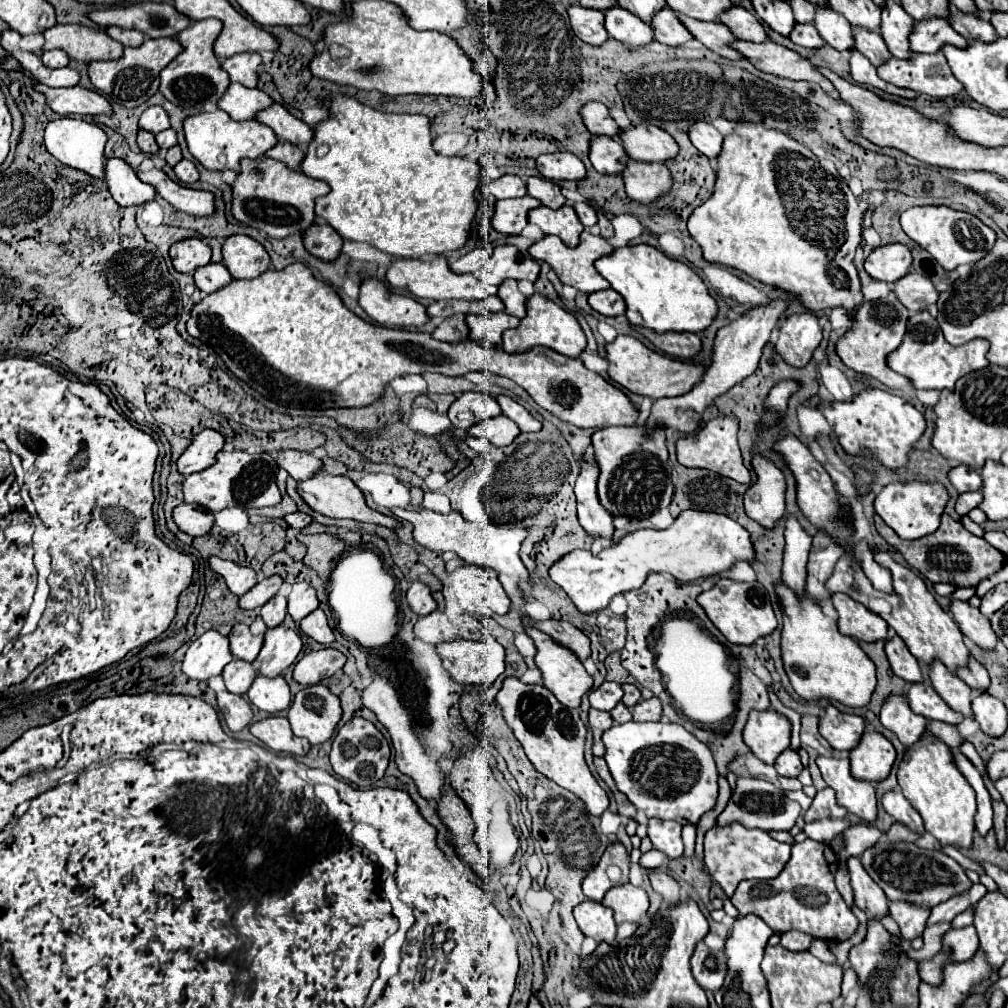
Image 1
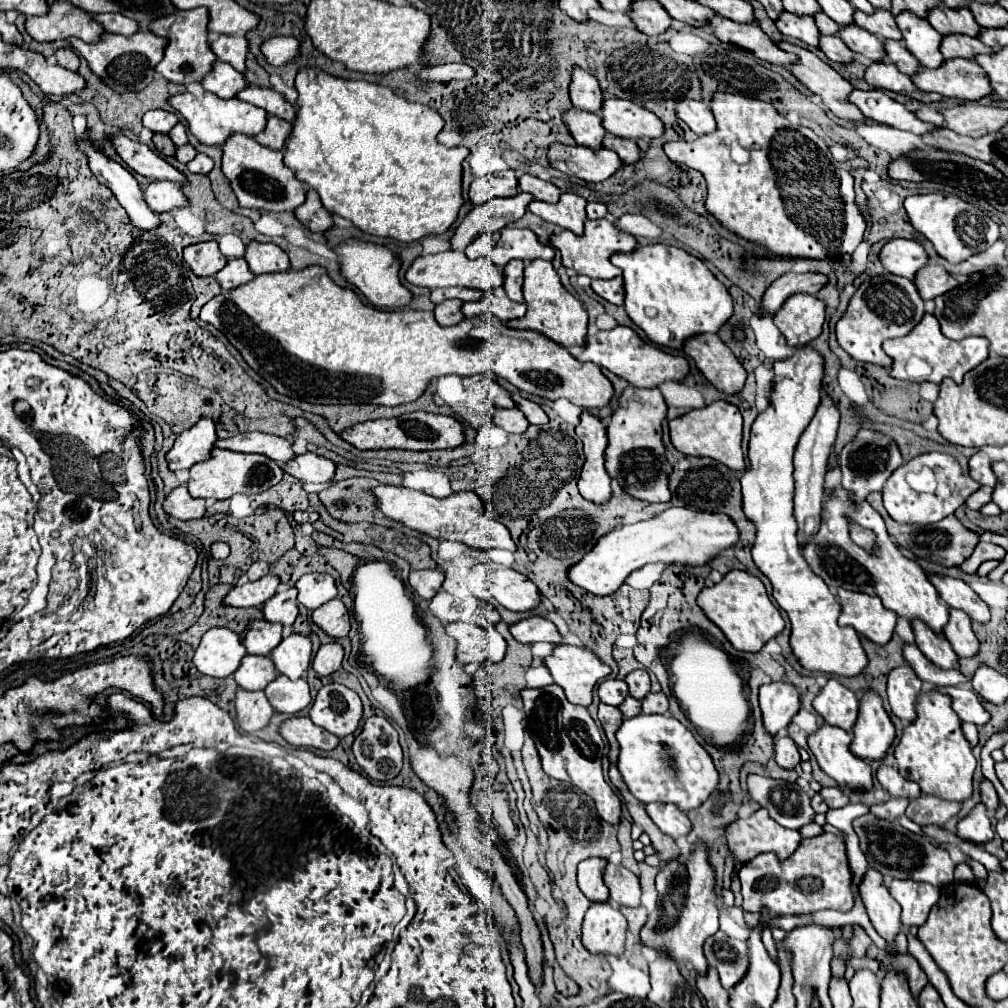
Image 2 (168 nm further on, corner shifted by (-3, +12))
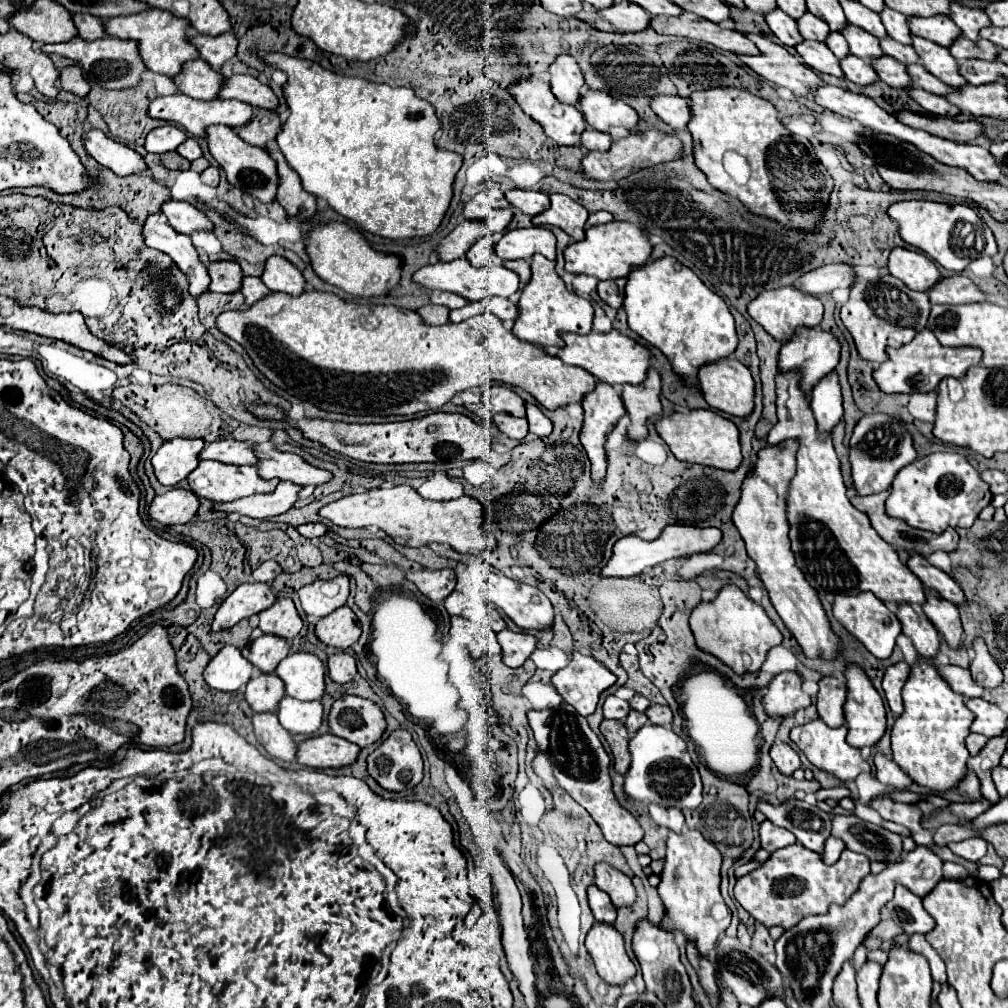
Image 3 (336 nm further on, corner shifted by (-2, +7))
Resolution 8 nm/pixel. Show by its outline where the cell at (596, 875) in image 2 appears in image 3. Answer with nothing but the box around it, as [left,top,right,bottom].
[587,884,617,924]

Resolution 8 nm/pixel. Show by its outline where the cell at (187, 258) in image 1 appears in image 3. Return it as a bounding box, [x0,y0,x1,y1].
[207,260,241,292]

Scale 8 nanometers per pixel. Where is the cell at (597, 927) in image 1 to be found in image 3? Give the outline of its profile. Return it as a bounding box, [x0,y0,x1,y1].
[585,922,637,984]

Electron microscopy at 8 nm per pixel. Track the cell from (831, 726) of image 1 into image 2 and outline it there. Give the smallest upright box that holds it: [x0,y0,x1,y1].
[812,679,858,731]

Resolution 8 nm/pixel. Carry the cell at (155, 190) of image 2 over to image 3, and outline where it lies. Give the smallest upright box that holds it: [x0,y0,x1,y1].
[161,200,213,234]

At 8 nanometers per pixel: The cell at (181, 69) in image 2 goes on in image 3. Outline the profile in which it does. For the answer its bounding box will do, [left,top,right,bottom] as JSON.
[105,8,199,76]

